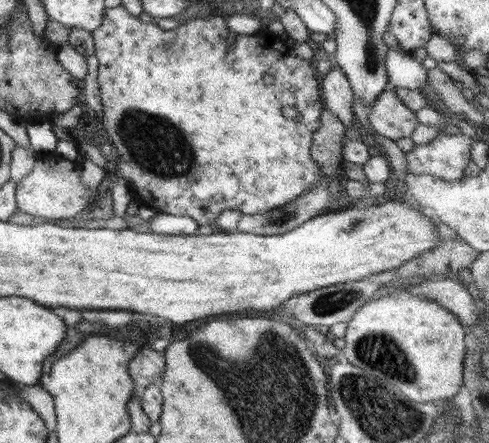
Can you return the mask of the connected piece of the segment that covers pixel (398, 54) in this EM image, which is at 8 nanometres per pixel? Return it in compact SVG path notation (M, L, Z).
M389 48L385 56L385 65L390 83L394 89L411 89L428 93L433 90L428 81L427 70L422 62L418 62L410 52Z

